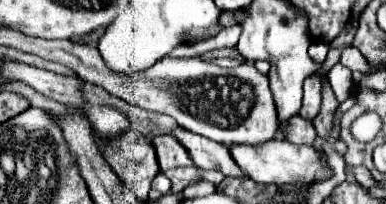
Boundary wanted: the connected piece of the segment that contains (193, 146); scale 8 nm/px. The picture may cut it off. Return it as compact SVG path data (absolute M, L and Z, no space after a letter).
M174 128L172 136L188 150L192 162L198 166L198 168L214 168L214 170L222 170L226 176L234 176L234 178L240 178L244 176L242 170L238 170L238 166L234 166L234 162L230 160L230 152L226 150L224 144L218 144L218 142L212 142L204 136L198 136L198 134L192 134L184 128Z

